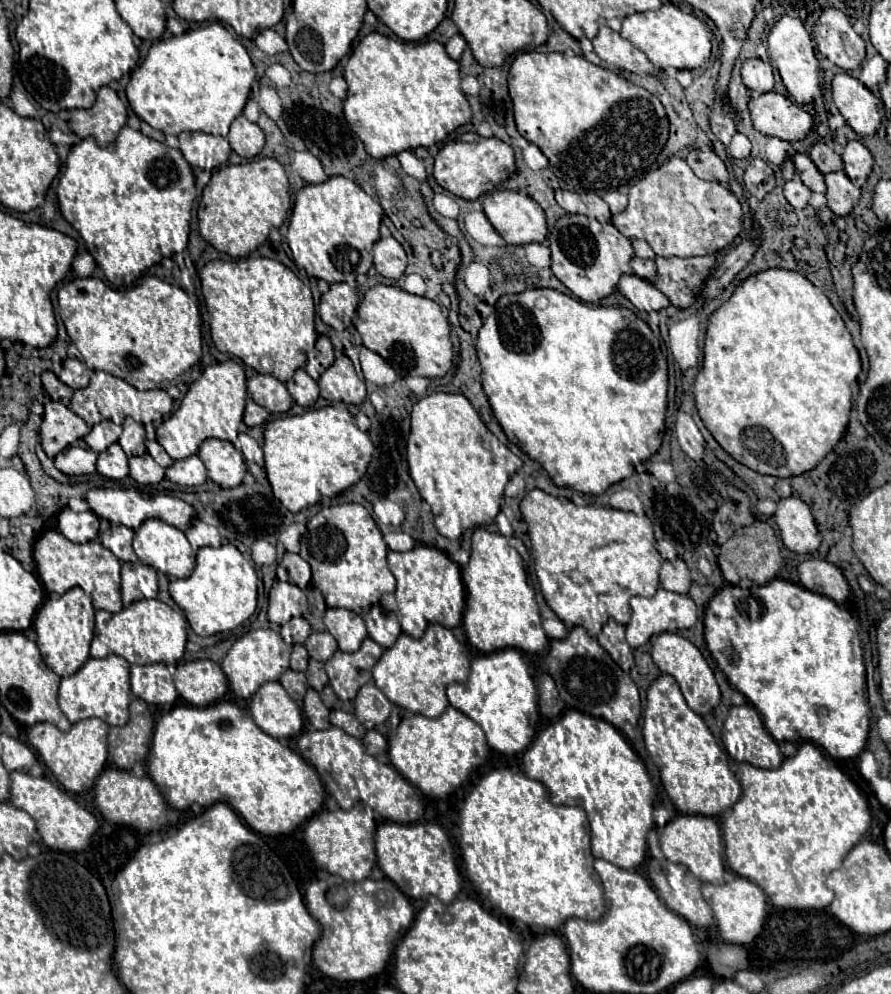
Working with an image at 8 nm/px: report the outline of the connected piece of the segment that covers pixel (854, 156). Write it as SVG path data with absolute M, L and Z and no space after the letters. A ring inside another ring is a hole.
M851 140L843 150L843 164L845 164L845 174L853 182L859 182L869 176L873 168L873 156L861 142Z

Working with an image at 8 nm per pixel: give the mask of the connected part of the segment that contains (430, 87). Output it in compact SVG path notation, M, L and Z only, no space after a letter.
M371 32L353 48L343 76L349 86L343 106L345 120L373 158L419 146L429 148L471 120L471 106L459 84L459 64L437 40L411 44Z

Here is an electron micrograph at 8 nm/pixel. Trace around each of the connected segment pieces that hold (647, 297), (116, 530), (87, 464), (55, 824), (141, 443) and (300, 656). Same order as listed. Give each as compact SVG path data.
M623 274L619 280L619 292L629 298L637 310L645 312L663 310L671 304L663 292L659 292L651 282L639 278L637 274Z
M113 524L107 532L101 534L101 544L105 548L109 548L121 562L137 562L137 556L131 546L133 536L135 536L135 532L131 528Z
M85 444L71 446L55 456L55 466L65 474L91 474L95 472L95 462L97 452Z
M11 772L11 804L31 814L45 846L63 852L83 852L97 830L97 818L81 808L65 790L47 778L35 778L25 772Z
M127 418L123 422L123 434L119 436L119 444L127 456L141 456L147 452L145 448L145 430L141 422Z
M295 644L293 652L291 652L291 668L303 672L307 668L307 664L309 664L309 654L307 654L305 646L303 644Z

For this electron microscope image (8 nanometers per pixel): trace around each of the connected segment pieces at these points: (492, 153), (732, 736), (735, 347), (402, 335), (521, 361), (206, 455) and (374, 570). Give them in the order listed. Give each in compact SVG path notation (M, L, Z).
M465 132L459 140L447 142L435 156L433 178L435 182L465 200L477 200L479 196L495 190L495 186L507 180L515 172L513 148L499 138L483 138L475 132Z
M741 704L729 710L721 738L723 738L724 749L737 762L749 762L757 768L779 768L783 762L783 754L781 754L779 745L765 730L763 720L753 704Z
M773 268L773 270L765 270L765 272L753 274L747 280L743 280L735 288L733 296L711 314L709 326L707 326L707 336L705 336L705 346L703 346L703 356L705 356L703 368L699 370L699 374L695 378L695 386L693 386L697 412L703 420L703 424L707 426L707 430L713 434L713 438L737 462L745 464L747 468L751 468L759 474L767 474L767 476L777 476L777 478L801 476L801 474L813 470L841 440L851 412L851 386L857 382L857 376L861 372L861 360L859 360L859 352L853 346L851 334L845 328L845 322L841 320L839 312L831 306L829 298L819 288L815 288L803 274L789 272L783 268Z
M377 284L365 292L355 318L363 346L377 352L403 378L445 376L453 362L449 322L441 306L425 296L409 294L397 286Z
M531 288L521 294L507 294L497 300L495 312L485 320L485 324L479 330L477 336L477 356L481 362L481 382L483 390L489 398L489 404L493 408L495 418L499 420L503 432L507 438L517 444L519 448L537 460L547 474L553 478L557 486L567 486L573 490L579 490L583 494L603 494L611 484L617 484L625 478L629 478L636 471L636 464L642 464L651 458L659 448L665 434L665 410L667 410L668 369L667 360L661 352L659 340L651 332L651 328L637 318L631 310L623 306L595 306L581 300L575 300L559 290L553 288Z
M209 438L201 444L197 456L201 456L207 476L221 488L235 488L243 482L247 474L247 464L243 454L233 448L231 442Z
M339 504L339 506L331 506L331 508L317 512L307 522L305 546L307 546L307 552L303 552L301 556L311 564L313 582L323 592L327 606L347 608L347 610L361 614L369 610L373 604L379 604L383 594L395 592L396 579L387 566L387 544L375 520L361 504Z

